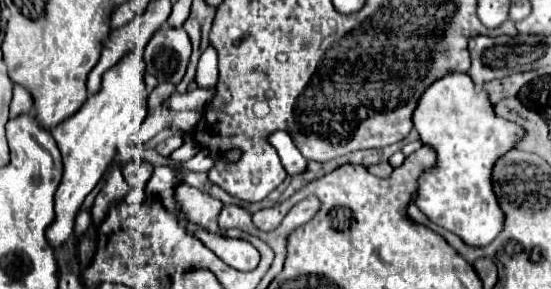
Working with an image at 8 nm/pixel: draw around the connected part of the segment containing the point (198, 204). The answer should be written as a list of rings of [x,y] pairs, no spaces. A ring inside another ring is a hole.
[[[181,182],[177,186],[177,200],[183,208],[183,212],[189,216],[189,220],[209,228],[211,232],[221,234],[221,228],[217,224],[217,216],[223,208],[223,202],[209,196],[207,192],[201,192],[195,186],[189,186],[185,182]]]

